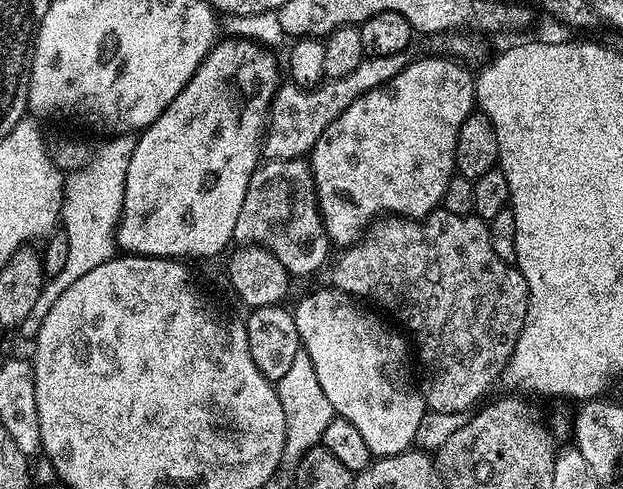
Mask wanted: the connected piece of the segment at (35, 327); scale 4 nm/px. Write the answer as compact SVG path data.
M122 133L113 136L109 141L112 142L102 146L97 153L95 150L81 169L71 170L64 178L60 225L66 231L70 259L66 259L66 264L62 266L62 271L58 271L58 275L45 280L42 295L38 295L34 311L30 311L30 319L20 325L19 336L35 339L46 311L54 307L62 291L82 279L82 275L94 271L94 267L102 267L102 263L117 256L116 224L120 221L122 203L126 195L126 170L130 168L130 155L134 155L136 137L130 133Z

